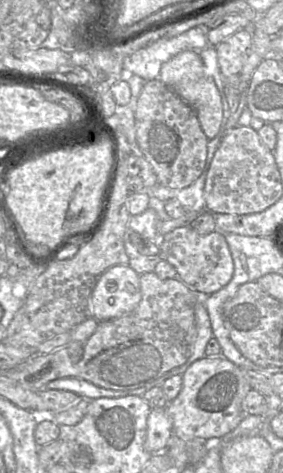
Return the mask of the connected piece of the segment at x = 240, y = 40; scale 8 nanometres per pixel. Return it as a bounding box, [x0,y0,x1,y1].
[216,30,251,76]

